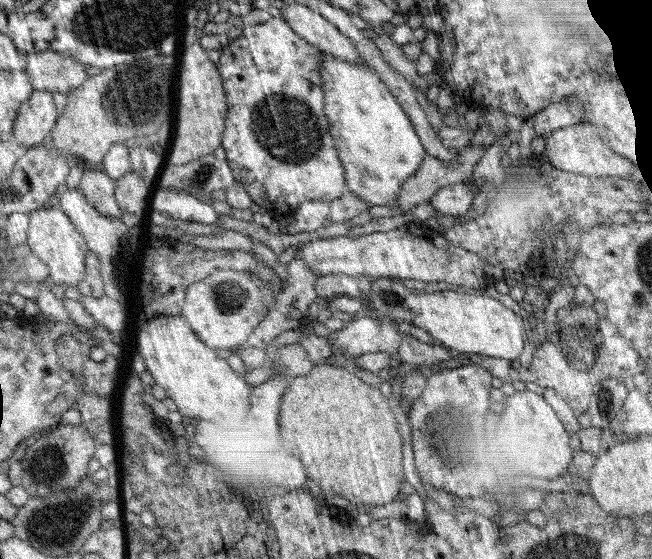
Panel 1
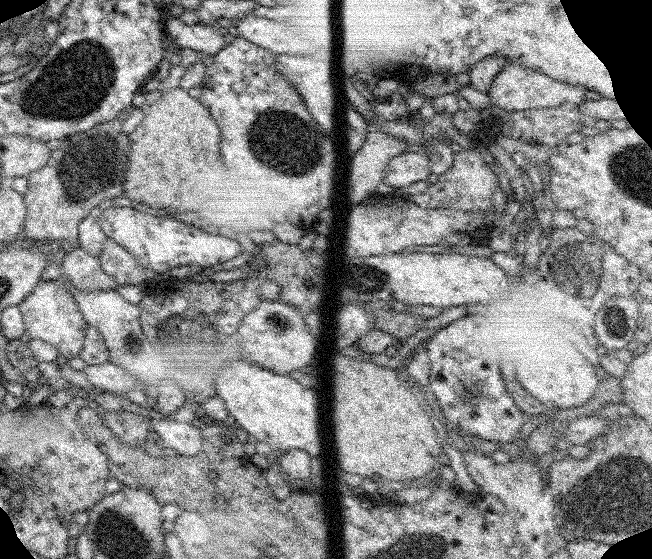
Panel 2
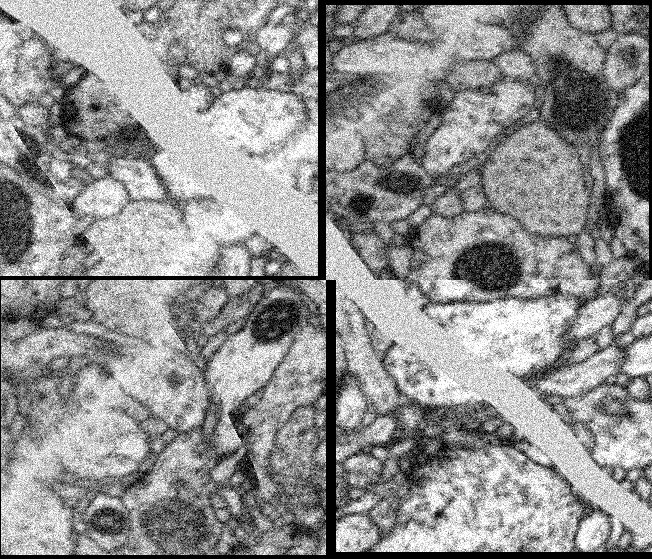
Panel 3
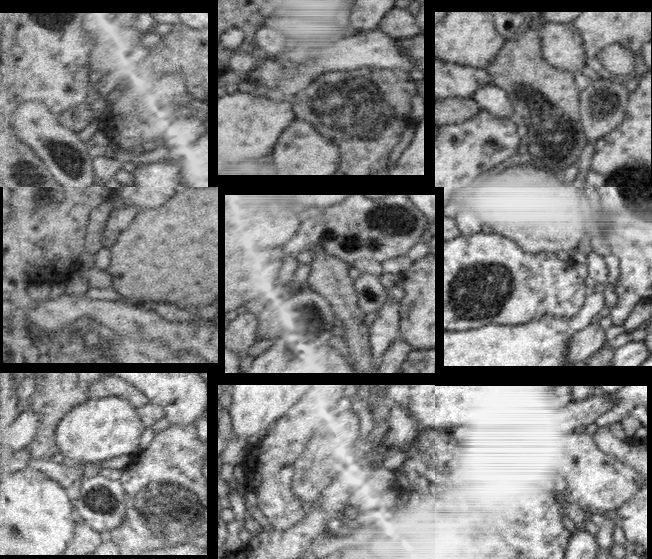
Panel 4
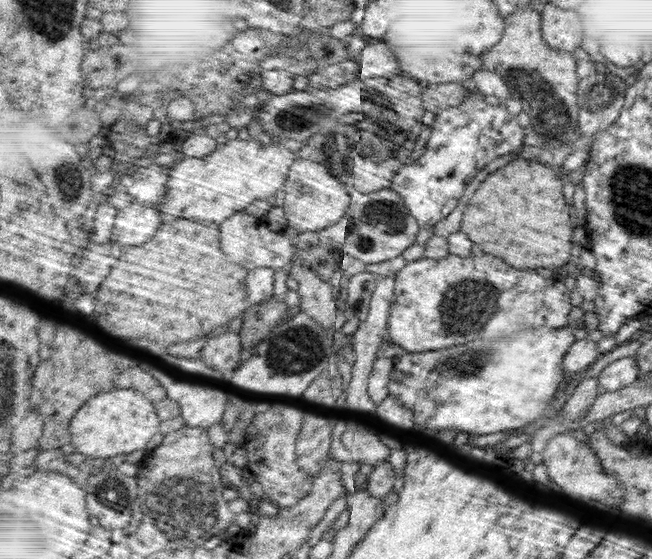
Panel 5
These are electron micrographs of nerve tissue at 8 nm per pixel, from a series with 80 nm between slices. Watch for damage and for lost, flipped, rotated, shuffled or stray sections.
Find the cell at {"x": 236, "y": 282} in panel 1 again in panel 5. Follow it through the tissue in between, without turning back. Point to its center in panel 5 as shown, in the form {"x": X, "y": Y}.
{"x": 314, "y": 198}

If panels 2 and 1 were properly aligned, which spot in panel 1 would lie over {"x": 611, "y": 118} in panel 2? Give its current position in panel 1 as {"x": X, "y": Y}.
{"x": 651, "y": 207}

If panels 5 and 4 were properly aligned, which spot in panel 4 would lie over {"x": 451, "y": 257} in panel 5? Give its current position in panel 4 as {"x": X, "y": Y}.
{"x": 463, "y": 240}

